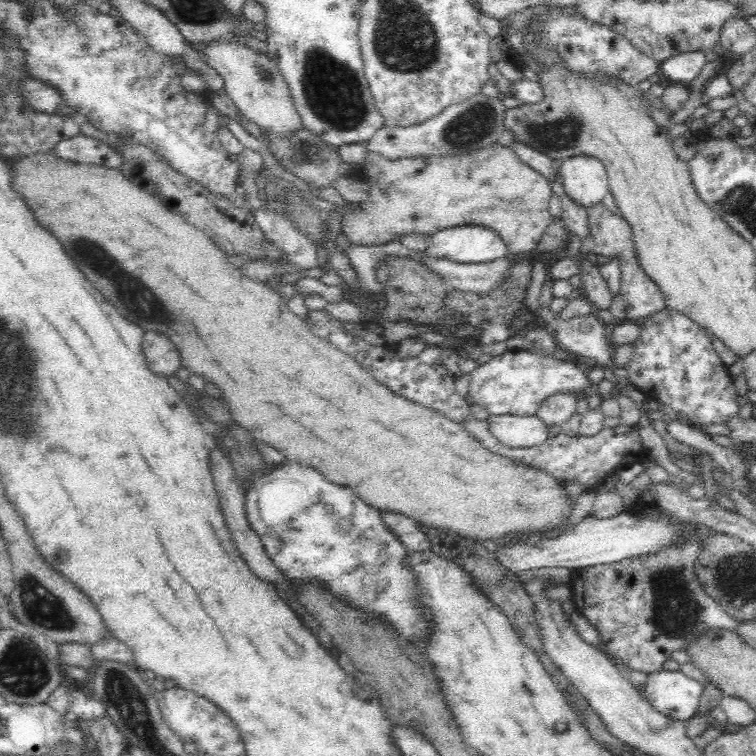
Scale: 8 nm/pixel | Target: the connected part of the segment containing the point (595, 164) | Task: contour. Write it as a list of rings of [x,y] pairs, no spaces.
[[[574,156],[562,160],[564,191],[584,208],[602,203],[609,191],[604,164],[594,156]]]

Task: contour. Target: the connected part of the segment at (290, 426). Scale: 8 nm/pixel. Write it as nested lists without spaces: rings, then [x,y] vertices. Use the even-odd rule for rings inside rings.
[[[50,151],[13,159],[9,161],[9,164],[12,170],[13,191],[25,200],[35,221],[58,239],[66,250],[66,254],[70,254],[72,262],[86,274],[86,278],[92,282],[94,288],[100,290],[104,298],[118,308],[122,317],[140,325],[144,331],[156,331],[170,337],[172,343],[178,347],[181,366],[191,374],[202,376],[207,383],[215,384],[221,390],[221,398],[229,406],[234,422],[246,429],[257,442],[276,448],[284,455],[285,460],[306,461],[307,465],[321,472],[328,482],[351,488],[366,504],[379,511],[403,514],[432,528],[447,528],[450,532],[456,532],[464,538],[498,542],[510,532],[523,532],[527,535],[541,534],[542,538],[547,538],[562,534],[566,528],[570,528],[570,524],[566,523],[566,518],[575,503],[570,501],[566,489],[562,487],[562,484],[558,484],[556,478],[546,471],[535,469],[532,465],[521,465],[484,448],[478,439],[462,428],[461,424],[450,420],[439,411],[394,394],[389,388],[376,381],[370,372],[364,370],[352,356],[344,354],[326,339],[316,336],[309,328],[306,319],[288,309],[285,296],[268,288],[265,283],[256,282],[244,276],[239,268],[234,267],[228,261],[225,252],[212,243],[204,232],[188,224],[180,214],[158,202],[155,195],[142,184],[128,180],[120,169],[107,168],[98,164],[67,162]]]

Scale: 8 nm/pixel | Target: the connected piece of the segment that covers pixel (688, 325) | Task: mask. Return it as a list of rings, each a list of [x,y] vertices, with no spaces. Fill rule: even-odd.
[[[664,308],[653,312],[640,321],[639,337],[631,344],[632,353],[625,369],[628,371],[630,383],[637,387],[647,399],[655,399],[670,406],[679,414],[680,419],[700,428],[710,423],[725,424],[731,417],[738,414],[738,398],[735,381],[712,345],[712,338],[704,328],[696,324],[690,317],[676,310]]]

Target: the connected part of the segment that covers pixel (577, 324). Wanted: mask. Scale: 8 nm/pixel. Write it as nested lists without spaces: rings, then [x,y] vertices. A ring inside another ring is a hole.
[[[595,313],[558,321],[551,329],[562,349],[574,352],[579,358],[593,358],[594,364],[601,366],[613,363],[606,328]]]

